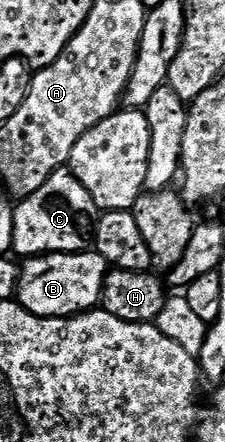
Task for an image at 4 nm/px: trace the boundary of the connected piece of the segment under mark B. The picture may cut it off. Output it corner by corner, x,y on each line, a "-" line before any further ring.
94,249
55,251
51,255
32,255
19,272
17,301
29,313
46,319
70,319
100,306
109,265

